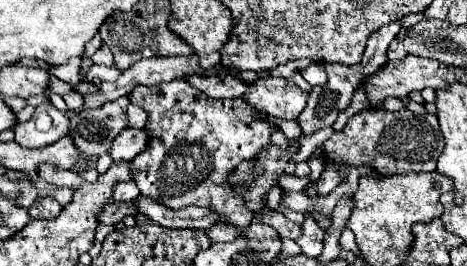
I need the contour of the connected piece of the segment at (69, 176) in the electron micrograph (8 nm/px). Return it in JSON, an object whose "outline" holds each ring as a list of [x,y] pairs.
{"outline":[[[39,164],[37,172],[39,172],[39,176],[43,180],[47,180],[49,184],[55,184],[55,186],[77,188],[83,182],[77,172],[73,172],[73,170],[61,170],[61,168],[53,166],[53,164]]]}

